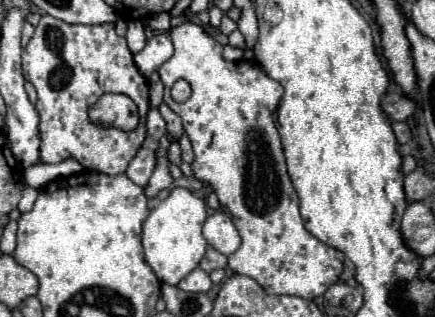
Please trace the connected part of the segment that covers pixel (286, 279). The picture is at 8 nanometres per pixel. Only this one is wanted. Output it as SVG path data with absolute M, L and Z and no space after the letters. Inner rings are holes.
M182 23L170 29L170 37L174 43L174 55L158 69L160 81L164 83L164 101L166 105L170 105L172 111L182 117L184 131L192 141L194 177L208 183L216 191L222 209L230 213L232 223L242 237L238 251L228 257L230 269L234 273L254 277L270 295L296 295L304 299L316 299L324 295L324 291L338 281L344 255L338 249L332 249L318 241L302 225L302 217L298 213L298 195L286 171L284 151L274 121L276 107L280 103L280 97L284 95L282 85L270 79L256 61L226 61L222 57L222 45L214 37L210 37L200 25ZM178 79L188 81L192 87L192 95L184 103L176 103L170 97L170 87Z

